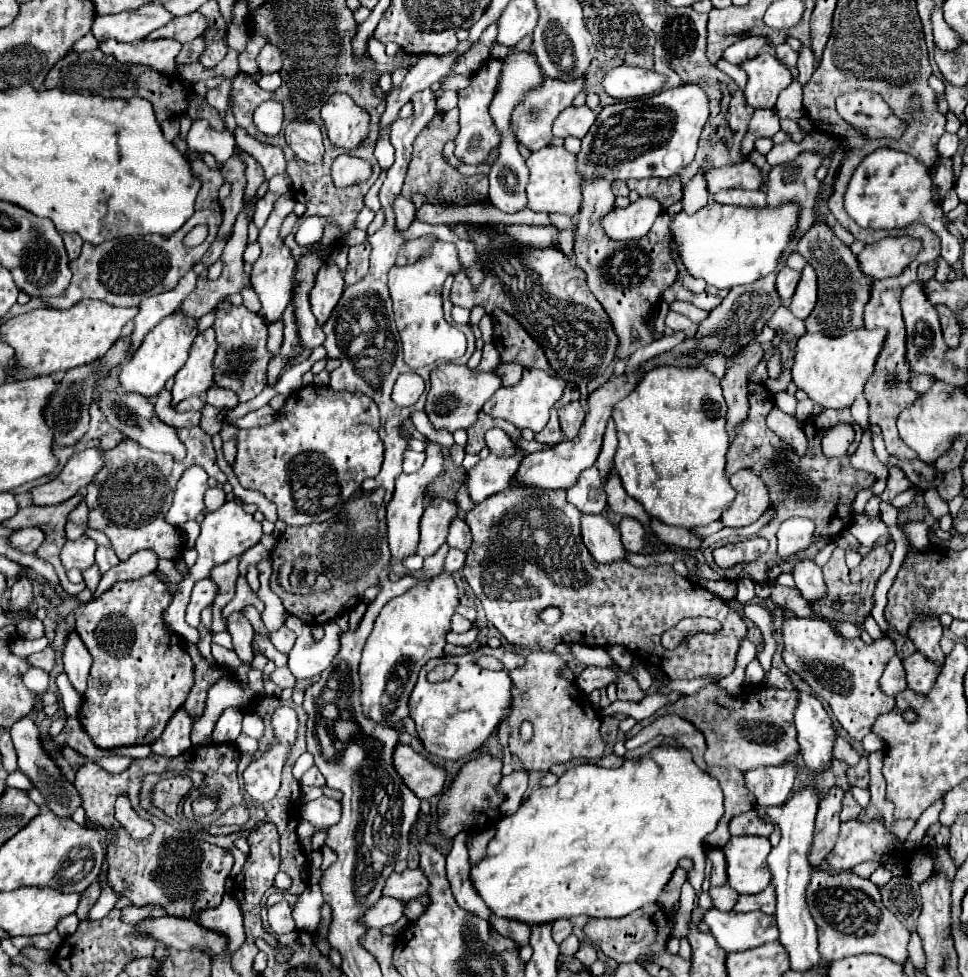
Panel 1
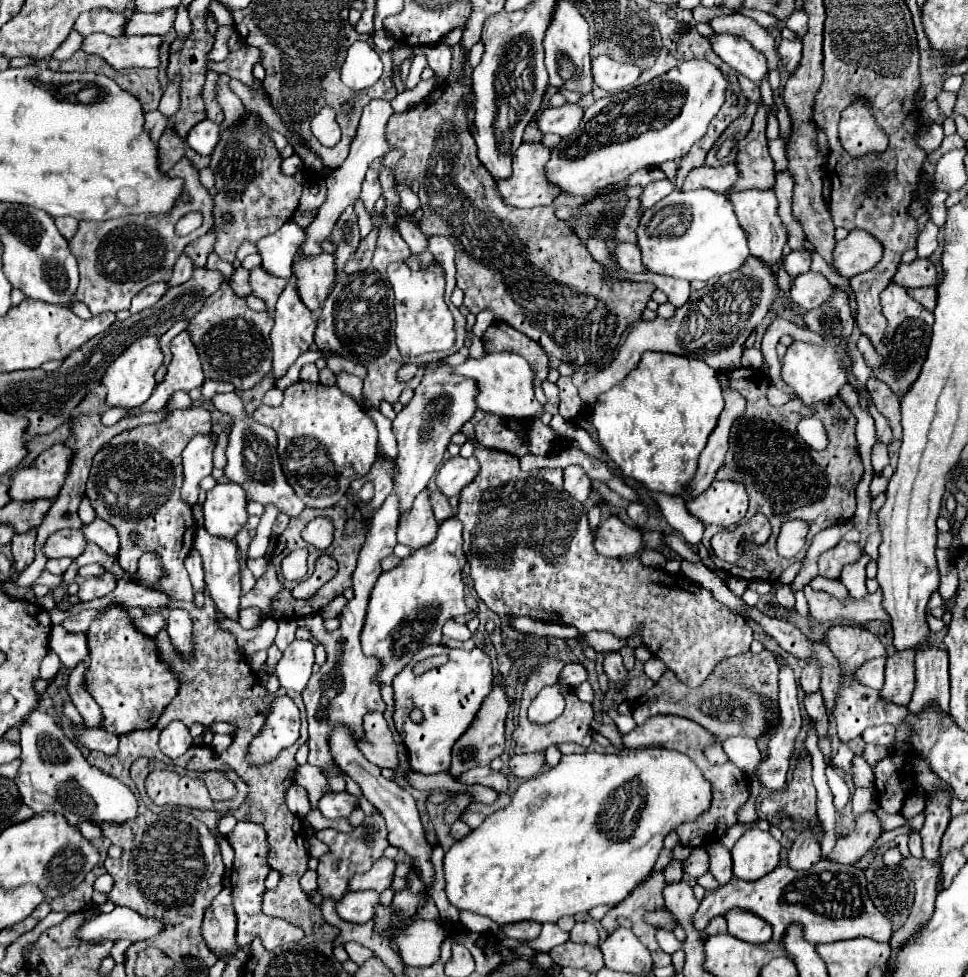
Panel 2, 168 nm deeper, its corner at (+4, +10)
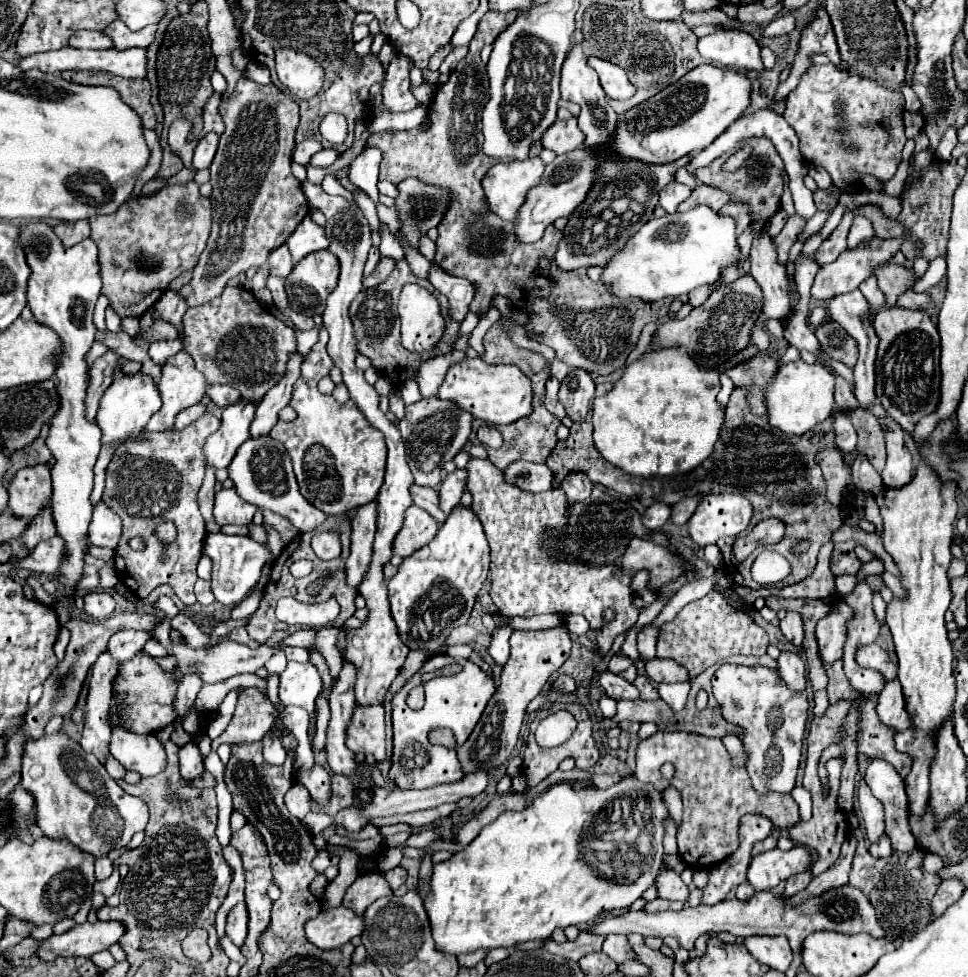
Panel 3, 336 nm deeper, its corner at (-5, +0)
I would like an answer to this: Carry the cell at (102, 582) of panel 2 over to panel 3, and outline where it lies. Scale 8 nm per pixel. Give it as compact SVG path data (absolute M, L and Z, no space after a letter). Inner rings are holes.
M104 590L88 592L84 596L84 612L88 618L94 618L94 620L108 618L114 612L114 606L116 606L114 598Z

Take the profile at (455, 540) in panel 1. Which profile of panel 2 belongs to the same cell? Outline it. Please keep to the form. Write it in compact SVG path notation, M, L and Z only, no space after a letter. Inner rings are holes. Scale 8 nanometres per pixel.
M433 480L427 484L427 490L429 490L429 500L431 500L431 506L433 506L433 512L435 512L437 522L447 520L449 516L453 516L453 514L455 514L455 510L449 506L447 498L445 498L445 496L441 496L441 492L439 492L439 488L435 486L435 482L433 482Z

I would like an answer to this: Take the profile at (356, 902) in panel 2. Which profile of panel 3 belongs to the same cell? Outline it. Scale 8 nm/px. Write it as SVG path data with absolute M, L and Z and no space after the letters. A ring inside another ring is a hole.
M340 906L332 910L322 910L316 918L306 922L306 938L318 948L338 948L350 942L354 936L362 936L362 926L366 926L360 914Z

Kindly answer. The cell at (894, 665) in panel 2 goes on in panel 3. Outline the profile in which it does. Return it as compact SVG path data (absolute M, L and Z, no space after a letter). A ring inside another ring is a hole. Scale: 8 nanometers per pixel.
M898 678L886 682L882 694L878 696L876 712L886 726L898 732L910 728L910 714L906 714L906 698L902 694L902 686Z

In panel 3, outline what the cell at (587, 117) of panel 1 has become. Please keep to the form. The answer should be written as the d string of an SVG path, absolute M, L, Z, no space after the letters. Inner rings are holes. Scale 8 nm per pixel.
M576 118L570 120L556 120L546 134L542 134L542 146L548 150L554 150L556 154L566 154L570 150L576 150L584 144L584 134L578 128Z

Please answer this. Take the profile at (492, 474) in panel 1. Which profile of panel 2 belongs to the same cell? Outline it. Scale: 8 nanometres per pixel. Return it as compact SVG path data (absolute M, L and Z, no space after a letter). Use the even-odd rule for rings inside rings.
M457 456L441 464L435 476L435 484L445 496L459 496L461 488L465 488L473 476L477 476L477 458Z

